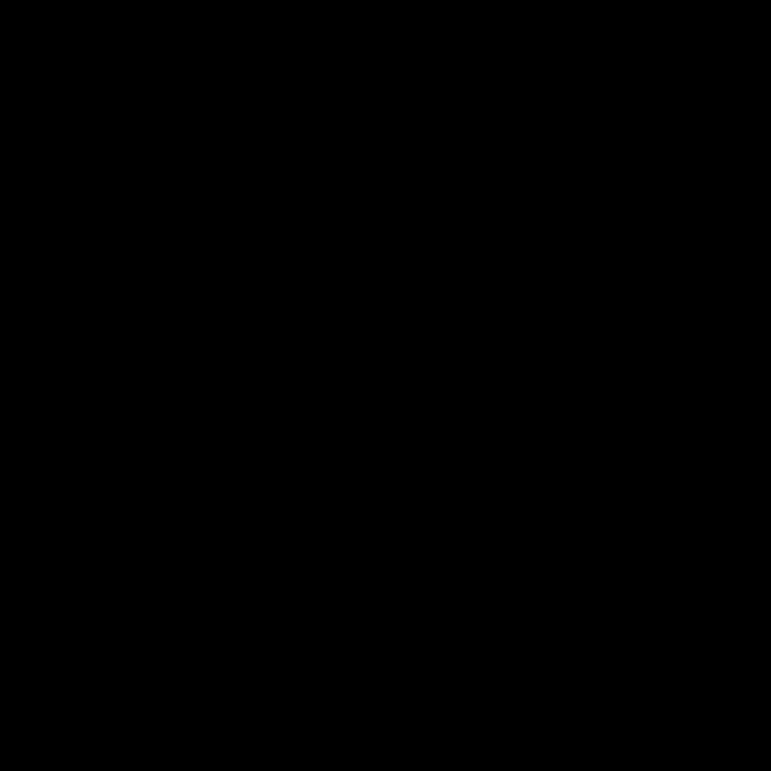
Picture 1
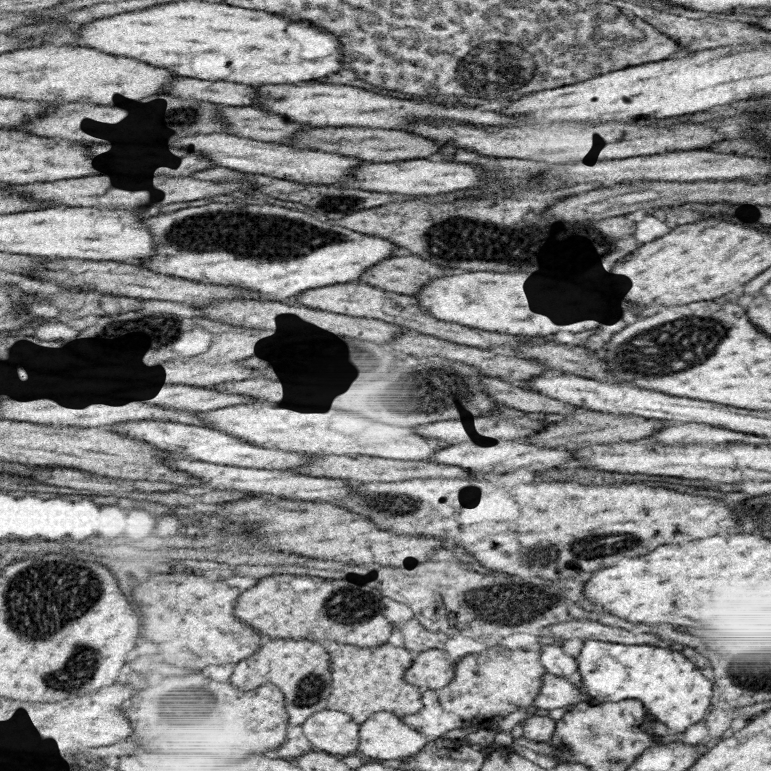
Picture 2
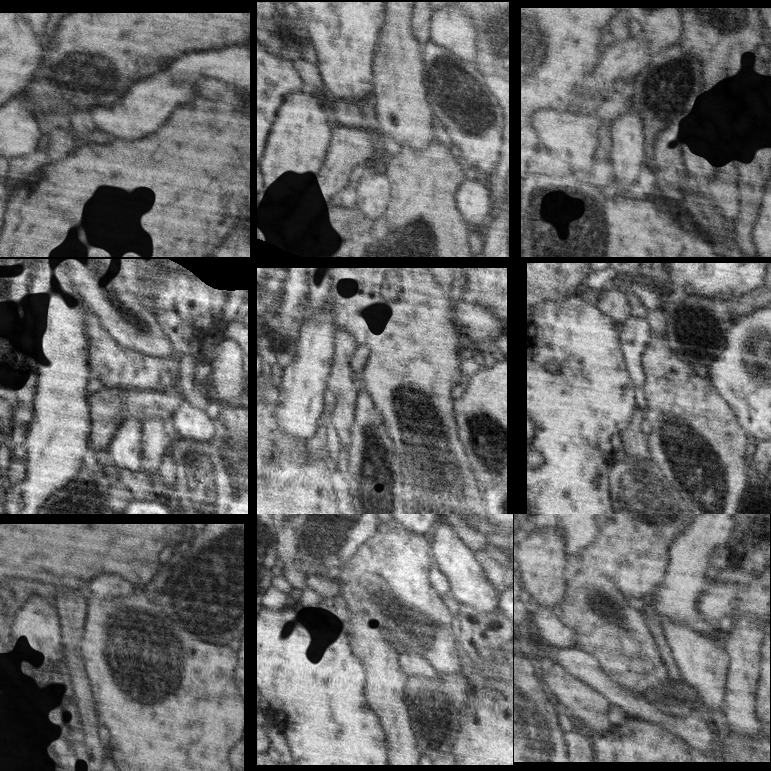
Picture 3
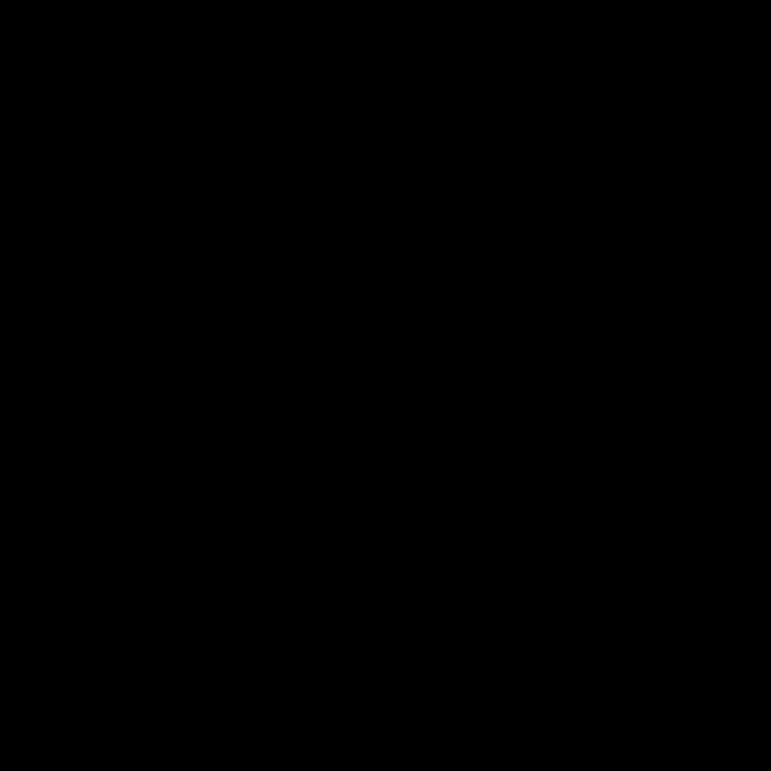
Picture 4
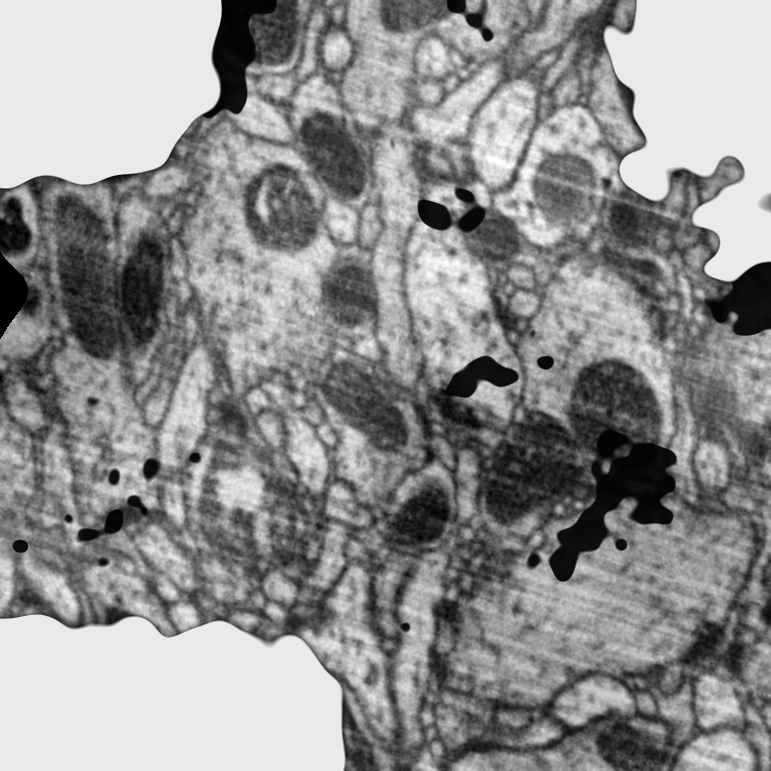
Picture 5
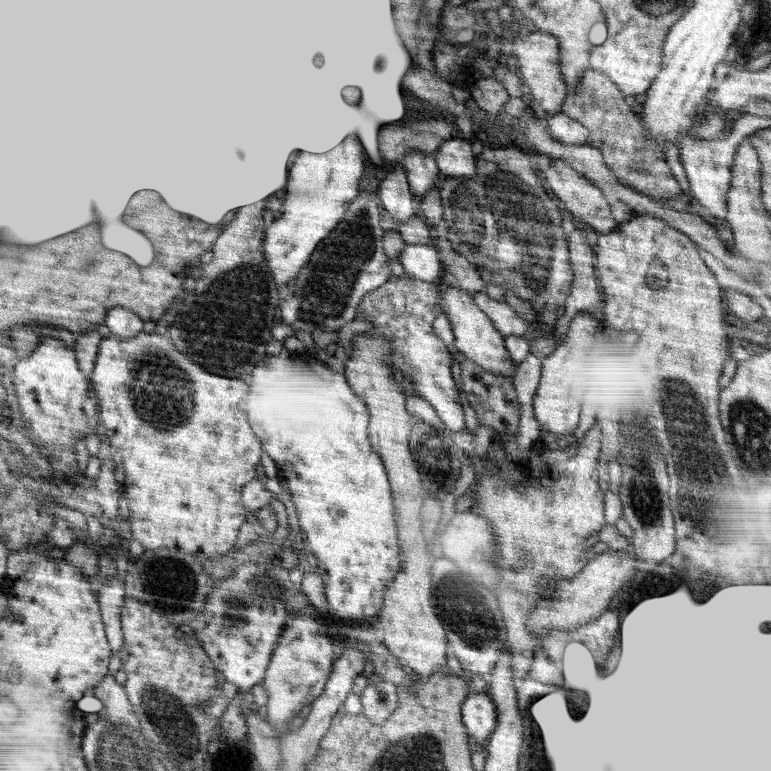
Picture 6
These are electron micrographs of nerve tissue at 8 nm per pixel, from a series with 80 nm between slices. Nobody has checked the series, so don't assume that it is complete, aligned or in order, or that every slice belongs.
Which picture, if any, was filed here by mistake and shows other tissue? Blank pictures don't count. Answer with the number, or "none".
2

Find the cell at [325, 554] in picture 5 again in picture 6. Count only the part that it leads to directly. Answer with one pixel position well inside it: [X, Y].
[423, 172]

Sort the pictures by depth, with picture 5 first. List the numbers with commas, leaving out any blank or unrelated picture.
5, 3, 6

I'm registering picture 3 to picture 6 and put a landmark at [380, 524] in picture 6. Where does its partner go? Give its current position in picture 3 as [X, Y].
[374, 11]

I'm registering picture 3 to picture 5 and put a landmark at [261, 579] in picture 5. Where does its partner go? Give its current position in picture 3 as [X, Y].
[217, 437]

